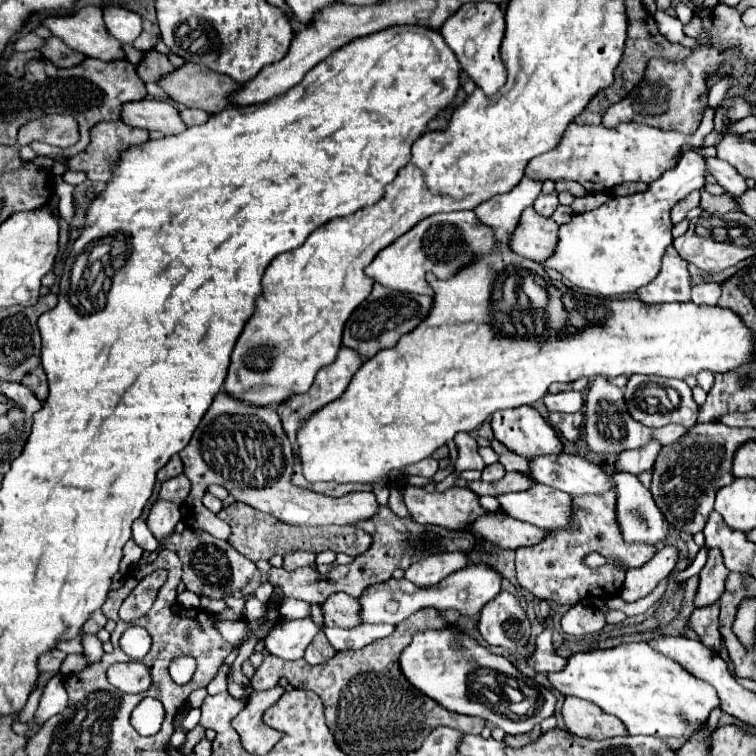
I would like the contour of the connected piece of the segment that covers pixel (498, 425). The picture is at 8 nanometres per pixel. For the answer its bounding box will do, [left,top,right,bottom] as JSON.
[491,407,563,461]

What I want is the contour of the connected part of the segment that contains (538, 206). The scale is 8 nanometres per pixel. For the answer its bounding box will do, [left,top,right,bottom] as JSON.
[535,193,559,217]

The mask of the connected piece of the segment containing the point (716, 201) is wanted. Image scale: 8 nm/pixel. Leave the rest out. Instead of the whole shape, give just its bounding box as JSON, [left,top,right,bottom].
[701,191,739,215]

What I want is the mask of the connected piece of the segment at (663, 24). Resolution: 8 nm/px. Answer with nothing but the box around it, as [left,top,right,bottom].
[653,11,699,47]

